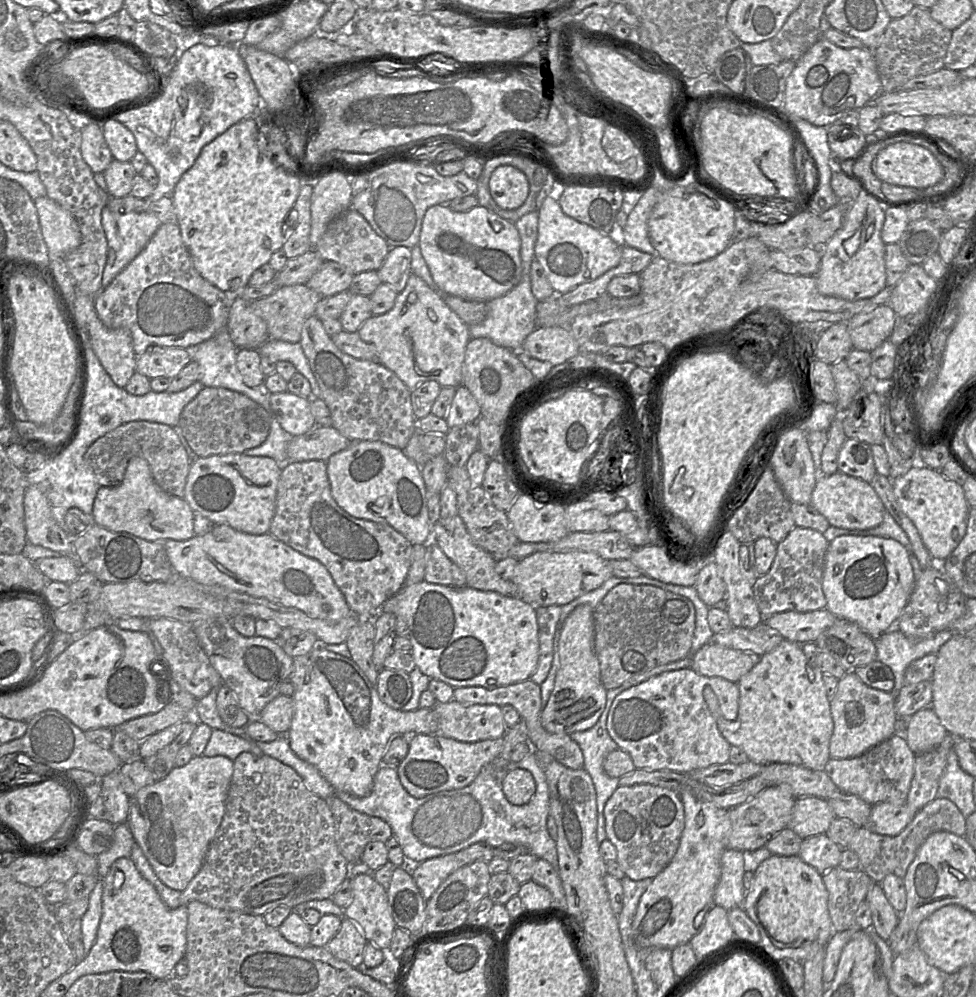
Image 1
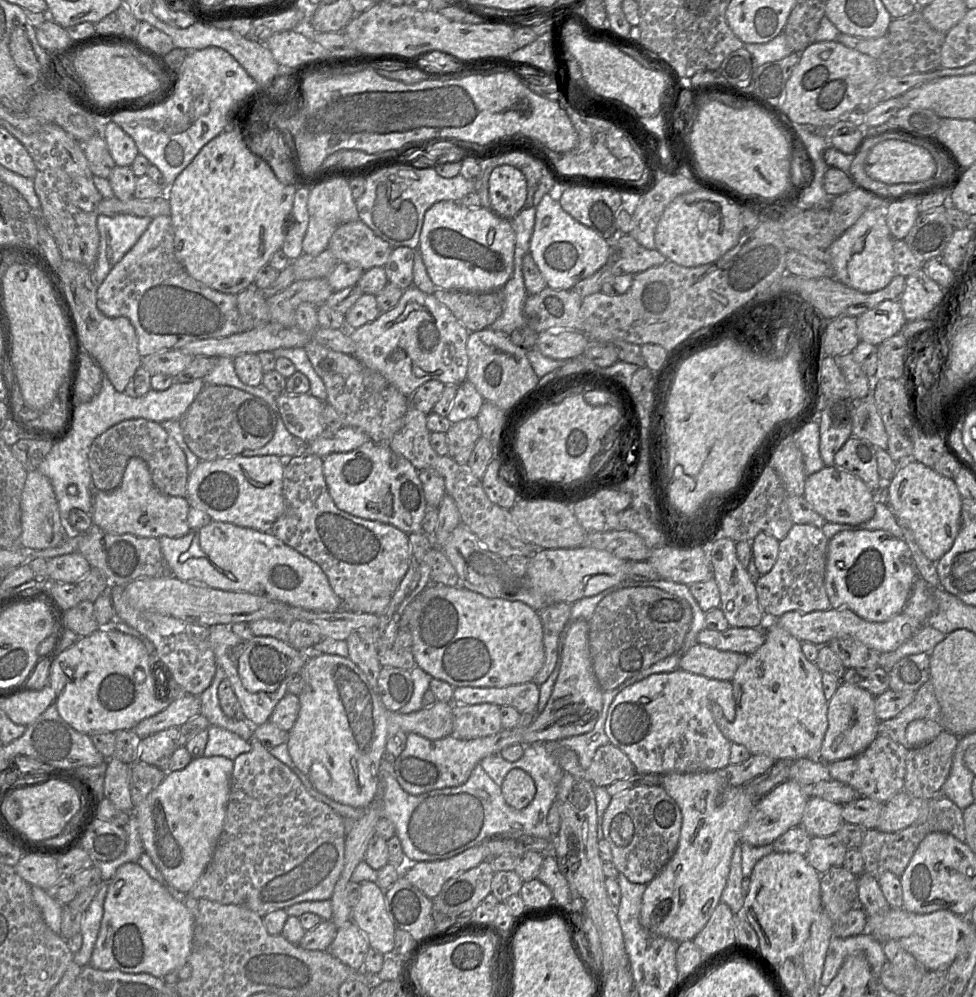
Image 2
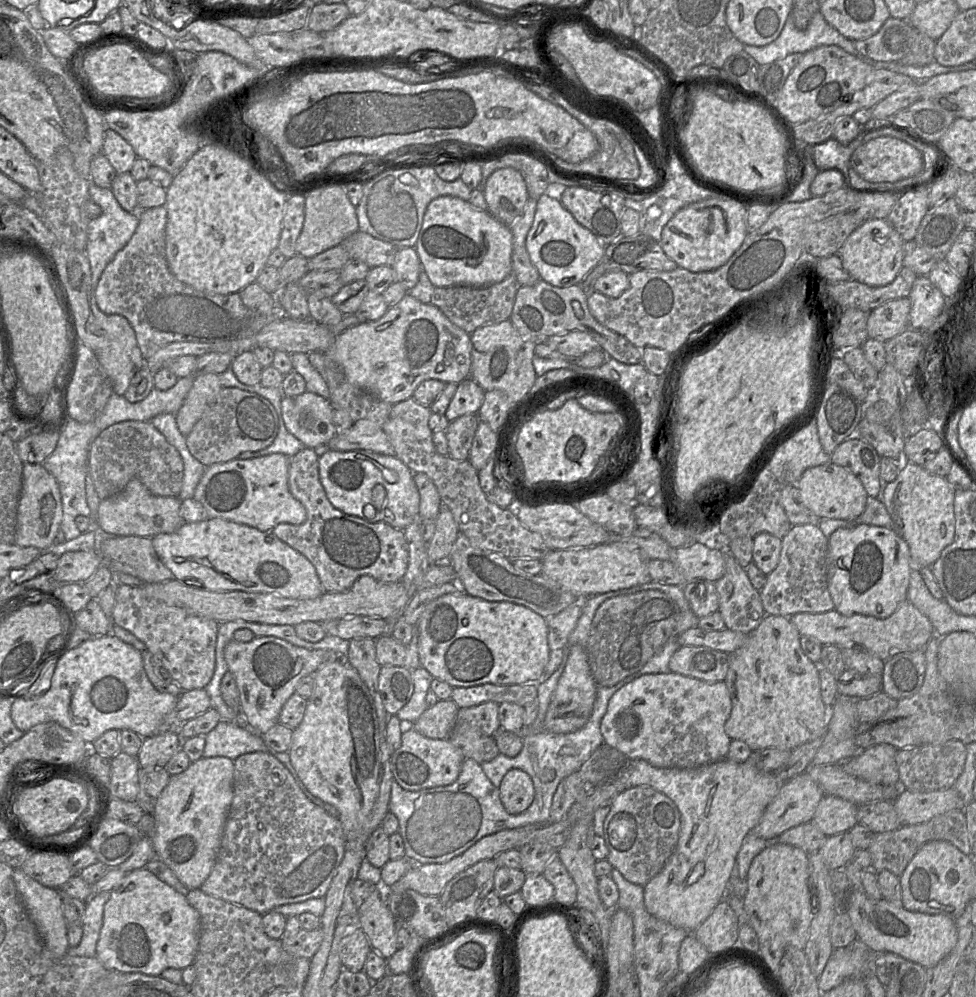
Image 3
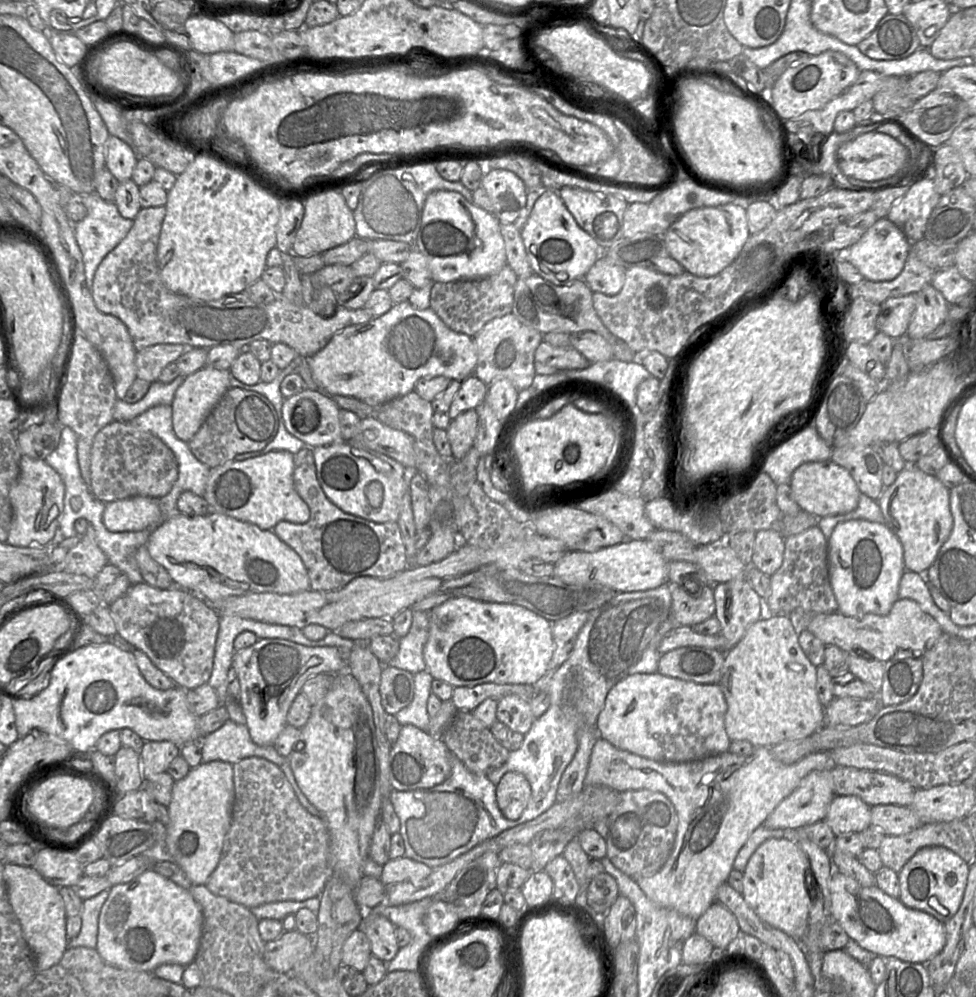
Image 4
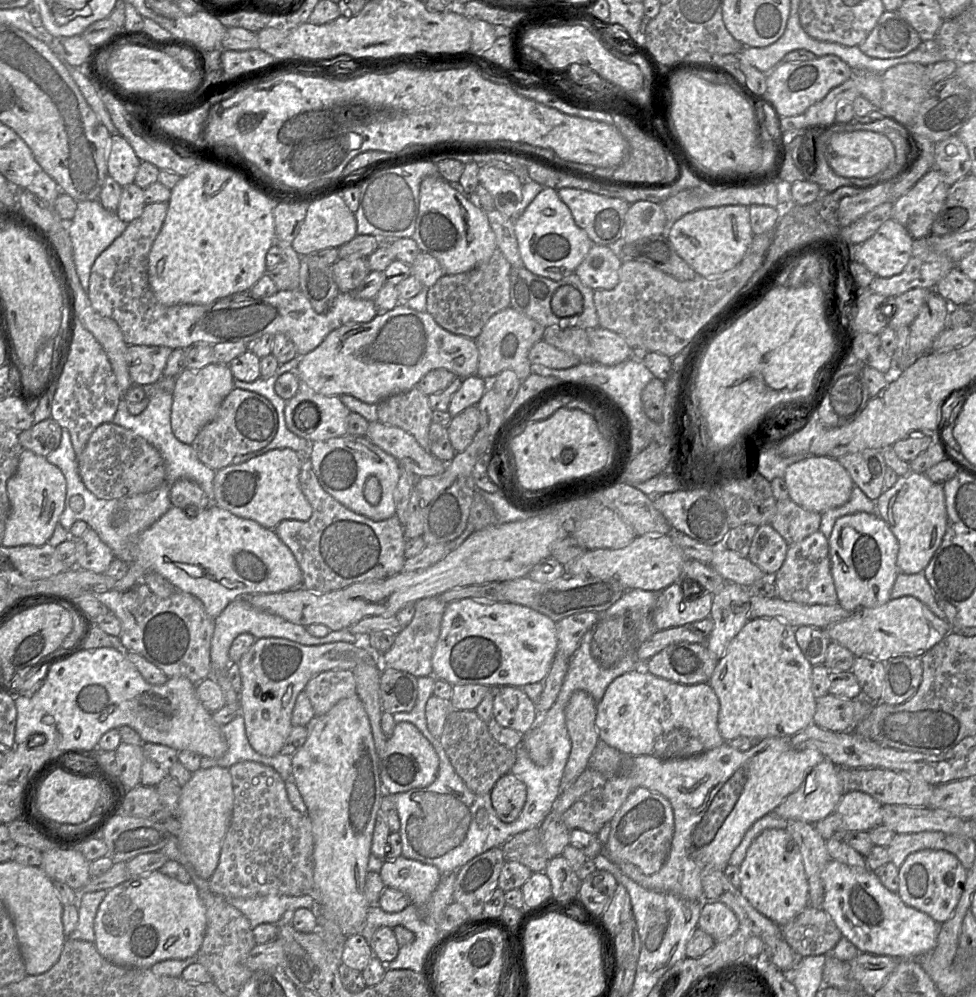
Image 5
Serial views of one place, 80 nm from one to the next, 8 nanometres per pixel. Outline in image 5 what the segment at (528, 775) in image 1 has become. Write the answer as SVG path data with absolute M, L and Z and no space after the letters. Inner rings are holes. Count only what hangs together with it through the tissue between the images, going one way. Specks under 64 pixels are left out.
M507 773L497 780L490 796L498 818L505 823L511 823L517 819L524 807L527 788L517 776Z

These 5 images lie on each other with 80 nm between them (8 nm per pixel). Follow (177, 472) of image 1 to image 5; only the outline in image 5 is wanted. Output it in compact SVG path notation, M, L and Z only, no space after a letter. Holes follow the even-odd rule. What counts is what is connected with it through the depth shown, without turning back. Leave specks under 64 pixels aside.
M113 423L98 426L78 458L78 472L84 485L100 499L119 499L150 492L166 477L159 451L131 430Z

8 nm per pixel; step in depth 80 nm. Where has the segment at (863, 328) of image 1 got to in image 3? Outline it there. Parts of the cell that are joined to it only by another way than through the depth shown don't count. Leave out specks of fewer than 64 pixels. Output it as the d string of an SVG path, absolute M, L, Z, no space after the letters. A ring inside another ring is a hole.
M909 297L885 302L872 310L867 320L868 337L886 342L909 327Z

